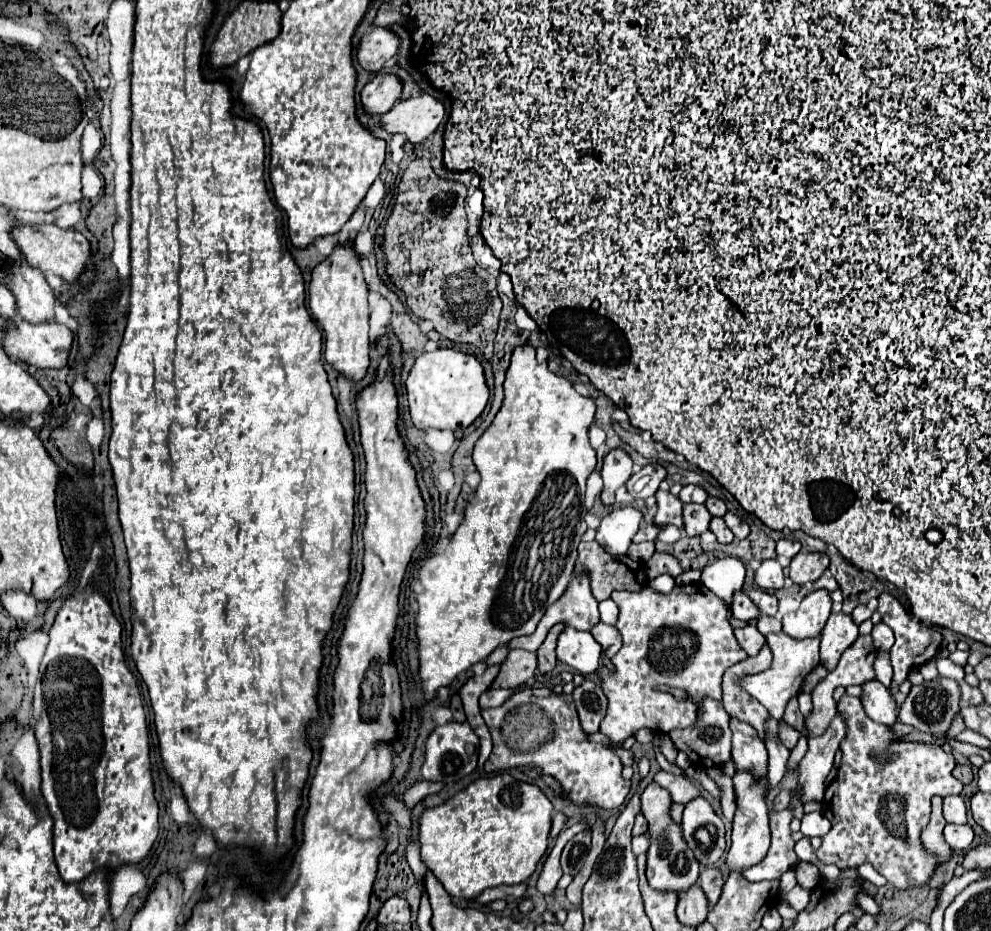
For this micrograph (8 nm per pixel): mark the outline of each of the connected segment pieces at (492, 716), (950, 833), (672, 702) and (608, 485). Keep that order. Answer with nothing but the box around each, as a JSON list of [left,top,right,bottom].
[[482,688,632,810],[944,824,974,850],[600,584,748,744],[600,450,632,506]]

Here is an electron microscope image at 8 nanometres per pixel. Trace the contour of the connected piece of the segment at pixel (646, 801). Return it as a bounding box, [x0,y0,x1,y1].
[640,782,700,894]

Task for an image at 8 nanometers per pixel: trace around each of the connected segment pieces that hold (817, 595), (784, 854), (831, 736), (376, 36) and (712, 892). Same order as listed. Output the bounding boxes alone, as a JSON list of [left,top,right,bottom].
[[782,590,832,640],[740,806,800,882],[796,716,844,806],[356,28,400,72],[698,868,724,908]]

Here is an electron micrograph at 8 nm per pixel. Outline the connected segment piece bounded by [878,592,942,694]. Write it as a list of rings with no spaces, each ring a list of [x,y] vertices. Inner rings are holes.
[[[884,592],[880,594],[878,598],[878,612],[882,614],[882,622],[888,624],[892,630],[894,630],[894,636],[896,636],[896,642],[892,646],[892,666],[894,666],[894,680],[892,680],[892,694],[898,692],[898,686],[908,678],[908,670],[914,666],[914,664],[924,664],[926,660],[930,660],[932,656],[936,656],[938,648],[940,648],[940,640],[942,640],[942,634],[938,630],[932,630],[920,622],[916,622],[912,618],[912,614],[904,608],[904,604],[900,600],[896,600],[892,594]]]

